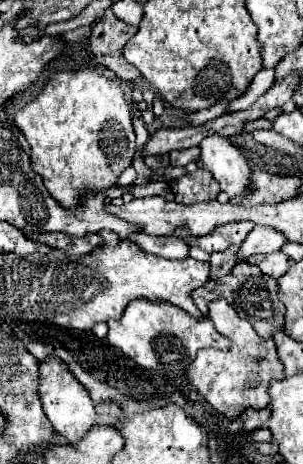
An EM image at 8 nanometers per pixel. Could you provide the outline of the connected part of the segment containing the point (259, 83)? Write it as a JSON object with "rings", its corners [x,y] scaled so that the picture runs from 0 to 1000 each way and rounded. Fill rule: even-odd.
{"rings":[[[861,149],[861,153],[842,162],[835,179],[822,183],[822,192],[815,192],[795,209],[769,213],[769,222],[749,231],[749,239],[769,244],[769,239],[822,235],[822,231],[901,183],[901,175],[908,175],[908,149]]]}

